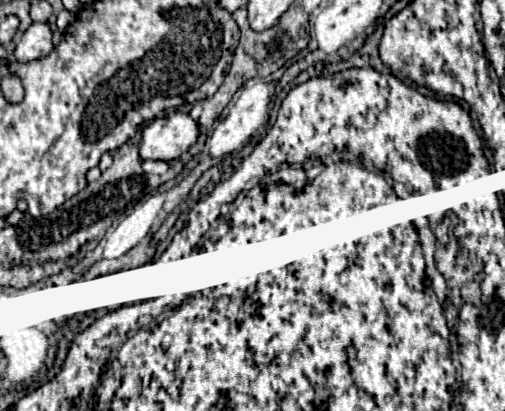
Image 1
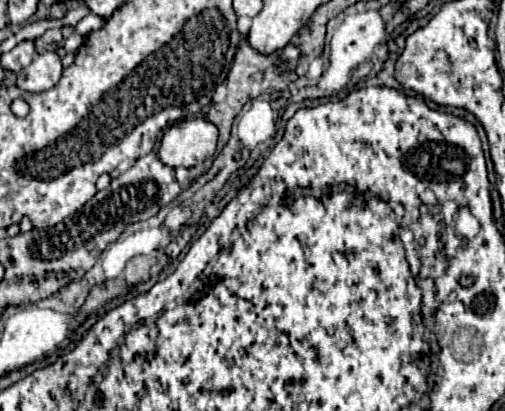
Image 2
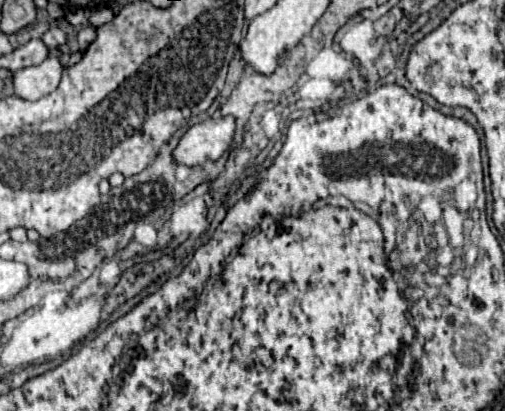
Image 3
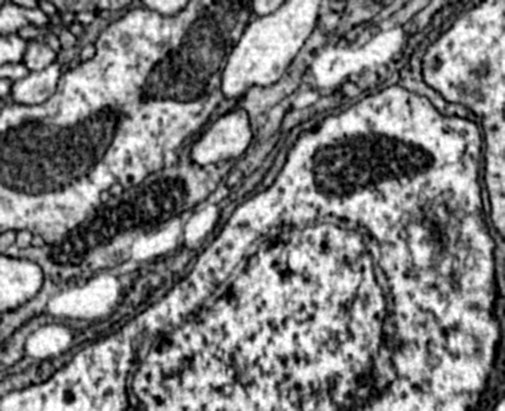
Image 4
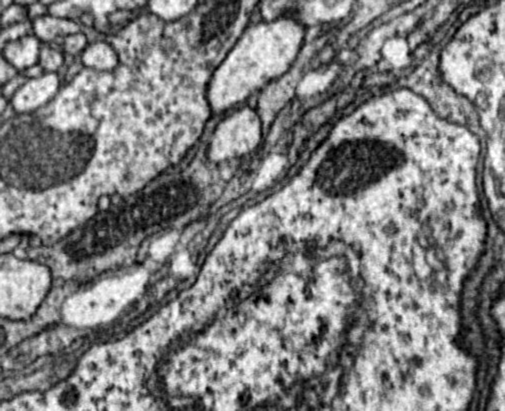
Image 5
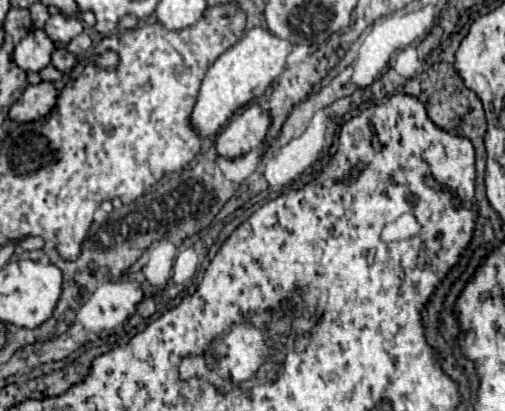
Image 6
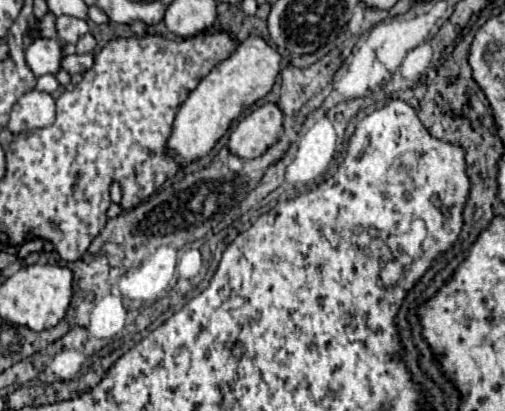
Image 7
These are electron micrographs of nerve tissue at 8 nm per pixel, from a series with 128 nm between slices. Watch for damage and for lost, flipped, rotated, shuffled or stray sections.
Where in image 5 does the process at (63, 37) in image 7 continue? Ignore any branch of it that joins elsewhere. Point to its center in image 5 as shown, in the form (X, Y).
(46, 28)

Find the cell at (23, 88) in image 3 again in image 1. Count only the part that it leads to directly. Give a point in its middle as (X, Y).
(38, 42)

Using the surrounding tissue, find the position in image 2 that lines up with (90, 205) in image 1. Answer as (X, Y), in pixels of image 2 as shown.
(92, 211)

